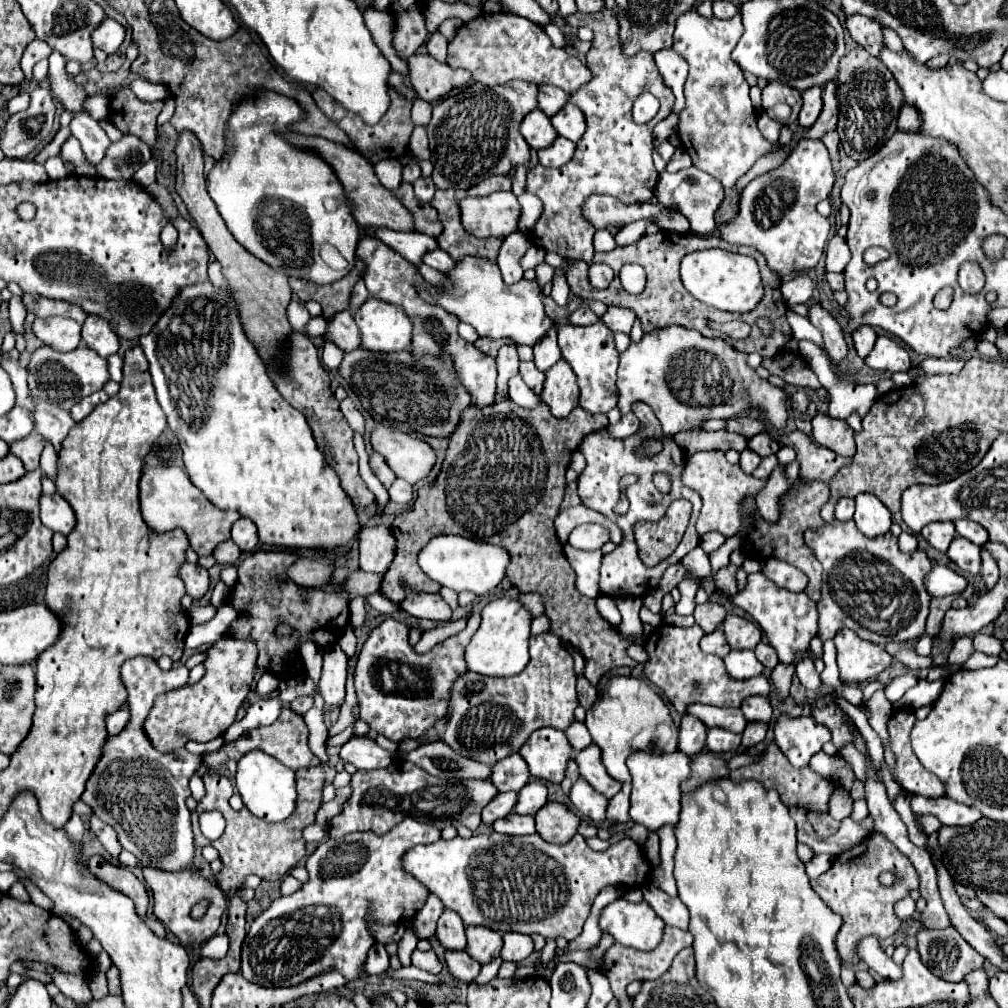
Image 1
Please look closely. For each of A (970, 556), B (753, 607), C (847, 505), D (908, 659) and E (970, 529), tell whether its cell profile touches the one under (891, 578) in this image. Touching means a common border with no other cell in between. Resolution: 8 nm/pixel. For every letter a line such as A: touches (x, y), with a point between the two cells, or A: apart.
A: apart
B: touches (818, 619)
C: touches (843, 520)
D: touches (901, 641)
E: apart

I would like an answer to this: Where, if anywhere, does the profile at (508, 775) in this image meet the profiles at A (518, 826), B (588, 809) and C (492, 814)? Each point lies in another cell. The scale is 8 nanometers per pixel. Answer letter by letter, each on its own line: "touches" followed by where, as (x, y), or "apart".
A: apart
B: apart
C: touches (508, 791)

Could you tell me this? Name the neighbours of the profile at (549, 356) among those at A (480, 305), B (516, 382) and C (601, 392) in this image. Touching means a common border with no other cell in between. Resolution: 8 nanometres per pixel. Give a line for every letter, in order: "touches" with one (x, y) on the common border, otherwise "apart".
A: touches (542, 336)
B: apart
C: touches (559, 345)

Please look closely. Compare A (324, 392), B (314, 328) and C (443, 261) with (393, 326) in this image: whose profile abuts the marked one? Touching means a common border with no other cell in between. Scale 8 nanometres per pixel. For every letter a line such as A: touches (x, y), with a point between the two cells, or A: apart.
A: apart
B: apart
C: apart

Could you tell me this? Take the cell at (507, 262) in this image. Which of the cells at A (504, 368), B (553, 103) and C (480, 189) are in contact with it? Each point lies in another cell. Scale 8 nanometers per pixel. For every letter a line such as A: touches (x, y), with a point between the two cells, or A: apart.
A: apart
B: apart
C: apart

